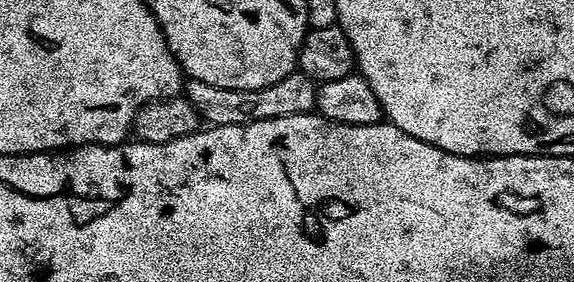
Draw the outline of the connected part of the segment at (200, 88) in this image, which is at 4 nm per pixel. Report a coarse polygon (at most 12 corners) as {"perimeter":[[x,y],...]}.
{"perimeter":[[294,72],[270,87],[191,79],[183,96],[201,122],[245,125],[316,107],[317,82]]}

